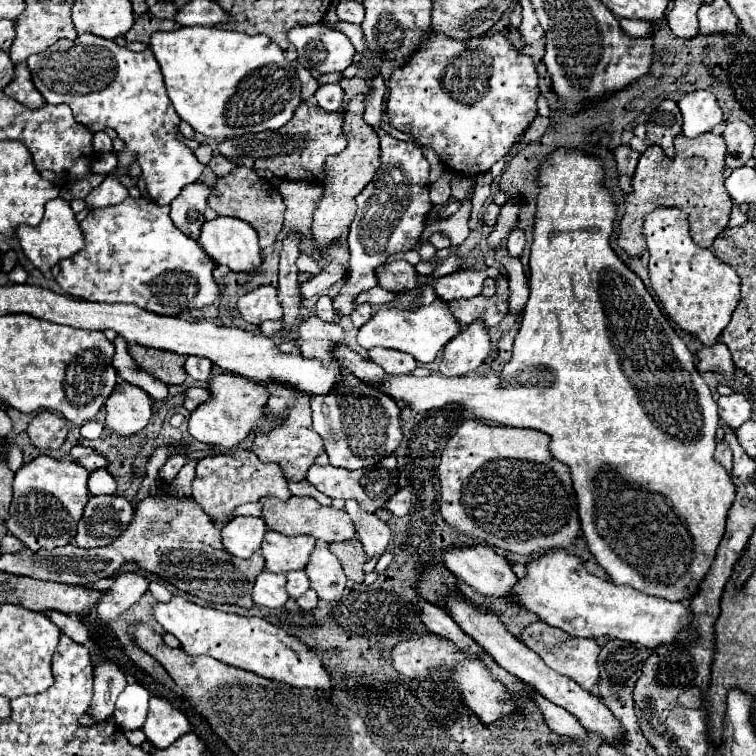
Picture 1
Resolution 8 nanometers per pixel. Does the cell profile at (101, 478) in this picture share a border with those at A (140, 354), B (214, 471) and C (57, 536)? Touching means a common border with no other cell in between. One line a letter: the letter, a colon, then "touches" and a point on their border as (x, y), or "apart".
A: apart
B: apart
C: touches (87, 484)

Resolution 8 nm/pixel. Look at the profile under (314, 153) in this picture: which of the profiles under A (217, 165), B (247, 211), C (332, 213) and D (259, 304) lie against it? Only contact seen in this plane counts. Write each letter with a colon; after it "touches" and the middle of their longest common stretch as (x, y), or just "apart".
A: touches (227, 158)
B: touches (246, 166)
C: touches (338, 152)
D: apart

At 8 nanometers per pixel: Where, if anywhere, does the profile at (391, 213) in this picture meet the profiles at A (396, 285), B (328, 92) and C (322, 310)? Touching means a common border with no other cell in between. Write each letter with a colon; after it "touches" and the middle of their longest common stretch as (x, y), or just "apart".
A: touches (376, 274)
B: apart
C: touches (335, 308)

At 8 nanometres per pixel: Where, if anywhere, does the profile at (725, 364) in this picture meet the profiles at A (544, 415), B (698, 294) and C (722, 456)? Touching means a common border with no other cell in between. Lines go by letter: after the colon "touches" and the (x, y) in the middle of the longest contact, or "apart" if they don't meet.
A: touches (696, 365)
B: touches (711, 344)
C: apart

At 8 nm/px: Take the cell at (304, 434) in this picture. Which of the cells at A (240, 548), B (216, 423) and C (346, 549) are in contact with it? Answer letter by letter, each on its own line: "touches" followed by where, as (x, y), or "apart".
A: apart
B: touches (266, 403)
C: apart

